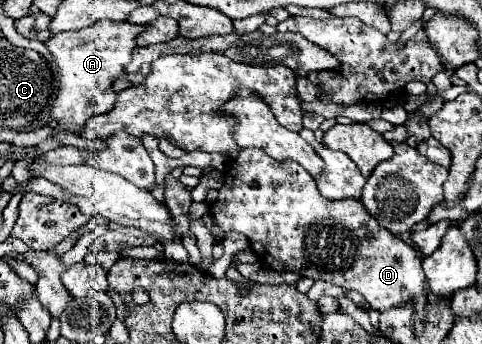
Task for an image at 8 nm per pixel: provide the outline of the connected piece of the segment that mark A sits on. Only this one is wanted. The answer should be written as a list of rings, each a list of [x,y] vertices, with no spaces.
[[[98,20],[96,24],[78,30],[62,32],[46,40],[46,48],[56,58],[60,72],[60,84],[50,98],[52,118],[66,126],[66,130],[80,134],[86,120],[94,114],[104,114],[113,108],[115,93],[110,90],[116,76],[124,72],[124,66],[132,58],[136,38],[146,26],[136,26],[116,20]]]

